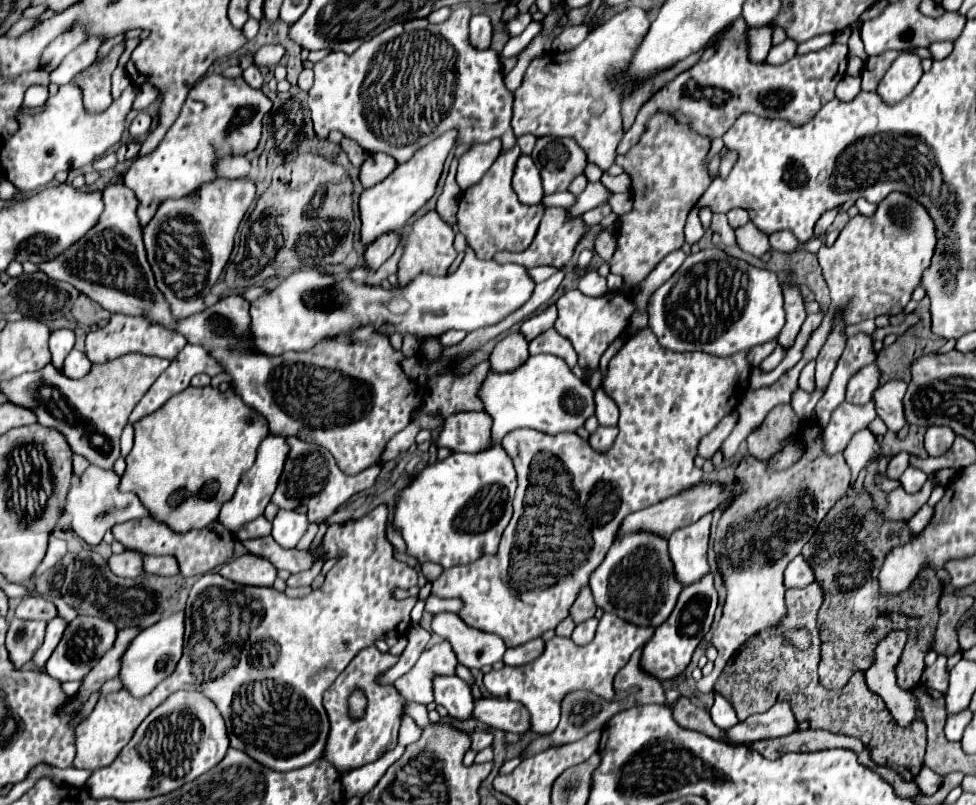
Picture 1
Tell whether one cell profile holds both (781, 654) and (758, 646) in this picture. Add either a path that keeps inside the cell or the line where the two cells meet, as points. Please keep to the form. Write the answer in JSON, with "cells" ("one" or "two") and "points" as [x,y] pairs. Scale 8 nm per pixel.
{"cells":"one","points":[[769,648]]}

